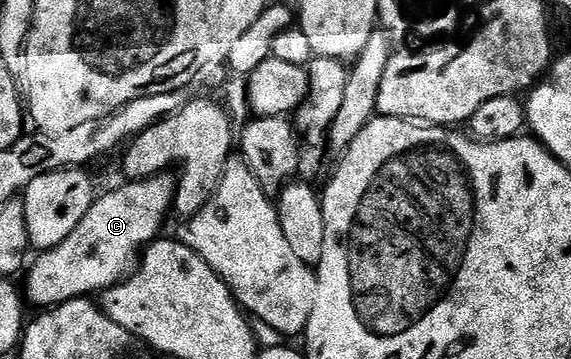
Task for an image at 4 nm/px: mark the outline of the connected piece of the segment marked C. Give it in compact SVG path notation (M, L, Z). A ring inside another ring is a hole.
M170 172L159 173L156 177L144 177L142 179L133 179L128 183L123 183L120 189L111 189L107 194L96 196L95 202L89 207L89 211L85 215L85 219L81 219L81 223L77 223L77 227L73 227L73 235L69 235L69 239L65 239L61 243L57 243L57 247L52 249L44 249L38 254L39 258L30 262L29 268L26 270L25 278L27 277L27 289L25 285L25 297L28 302L31 301L35 305L40 305L40 310L46 311L54 309L55 306L71 301L75 297L91 297L92 295L102 294L108 289L114 289L120 281L124 280L136 268L137 262L141 257L141 250L150 245L152 241L156 240L160 236L159 233L163 229L163 224L167 221L167 216L172 216L173 206L175 204L175 191L177 188L176 178L171 178Z

